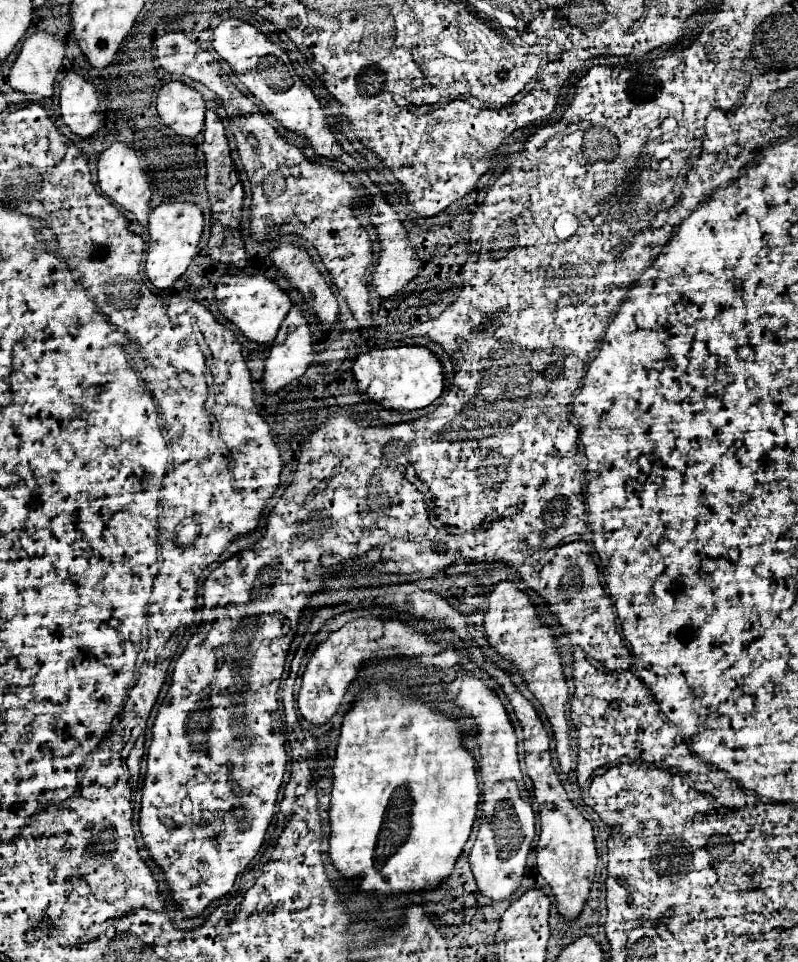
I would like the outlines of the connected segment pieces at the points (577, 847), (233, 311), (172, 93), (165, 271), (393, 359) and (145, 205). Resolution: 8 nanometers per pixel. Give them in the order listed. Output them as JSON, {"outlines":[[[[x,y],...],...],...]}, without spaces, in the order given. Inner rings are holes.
{"outlines":[[[[492,663],[490,669],[492,669],[492,677],[498,681],[498,685],[510,697],[514,713],[526,733],[526,773],[532,779],[534,787],[542,787],[542,795],[535,796],[540,807],[538,815],[540,815],[540,827],[542,827],[538,837],[538,847],[536,847],[538,871],[550,883],[560,915],[564,919],[576,919],[586,903],[586,897],[588,897],[592,881],[594,881],[594,871],[596,871],[596,841],[594,841],[592,825],[568,801],[566,789],[560,783],[560,779],[552,767],[550,739],[548,739],[548,733],[544,729],[544,723],[542,723],[536,707],[518,691],[518,687],[512,683],[512,677],[506,669],[498,667],[496,663]]],[[[222,275],[220,283],[216,285],[216,301],[220,313],[230,319],[250,341],[256,343],[272,343],[280,323],[292,307],[288,293],[280,289],[274,279],[264,275]]],[[[166,81],[160,87],[156,109],[162,123],[178,135],[196,137],[204,129],[206,103],[196,89],[182,81]]],[[[162,203],[152,209],[148,223],[148,257],[146,275],[158,289],[170,289],[172,283],[188,269],[194,255],[198,253],[198,243],[204,231],[204,211],[196,203]]],[[[400,345],[386,349],[370,349],[360,353],[352,373],[358,381],[358,391],[366,395],[368,401],[378,401],[386,409],[412,411],[428,407],[442,395],[444,387],[444,367],[436,353],[426,347]]],[[[112,143],[98,159],[98,187],[102,189],[102,193],[118,203],[120,207],[124,207],[126,211],[134,213],[136,219],[146,225],[148,223],[148,213],[150,213],[150,199],[152,199],[152,187],[148,183],[148,177],[144,173],[144,169],[140,167],[138,155],[134,151],[132,145],[128,143]]]]}

